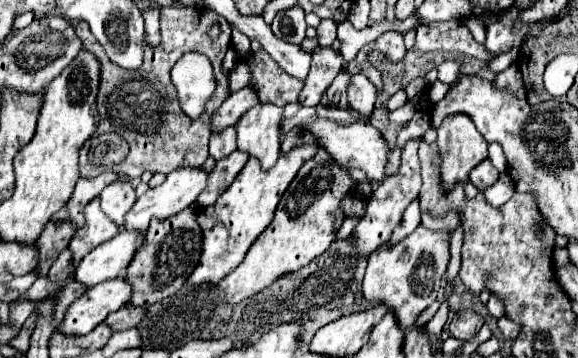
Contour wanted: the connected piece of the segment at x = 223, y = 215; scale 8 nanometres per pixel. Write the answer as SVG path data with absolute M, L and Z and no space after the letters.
M314 142L302 144L298 148L292 148L288 154L282 154L274 168L264 172L256 158L250 158L248 164L242 168L242 172L236 176L236 180L230 184L222 196L214 202L212 210L210 206L198 214L198 226L202 228L202 256L194 268L194 272L188 276L186 284L200 286L200 284L216 284L222 280L230 270L234 270L242 258L246 256L252 242L260 236L260 232L272 222L274 210L294 180L296 172L302 168L306 160L310 160L316 154Z

